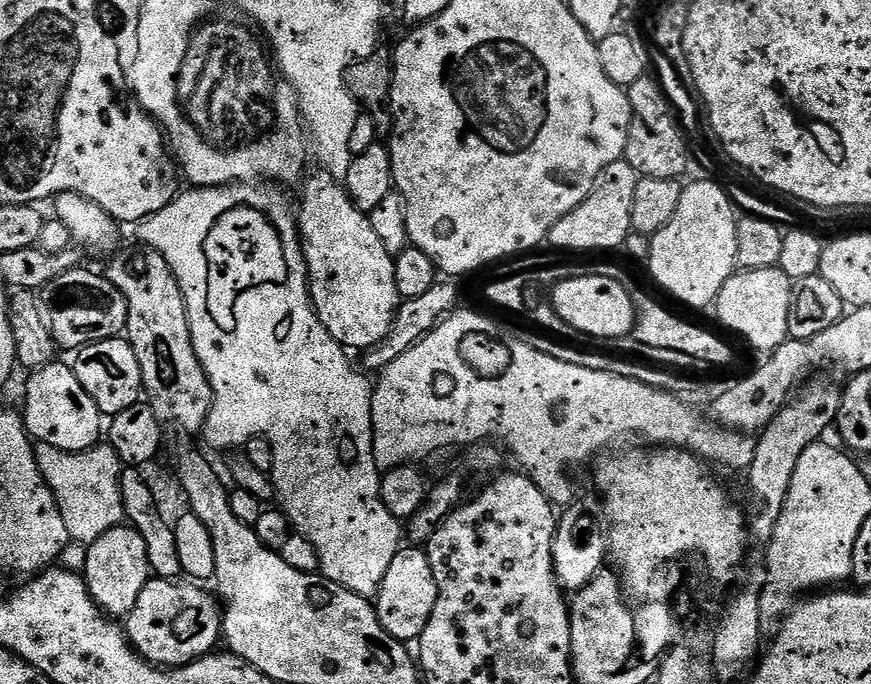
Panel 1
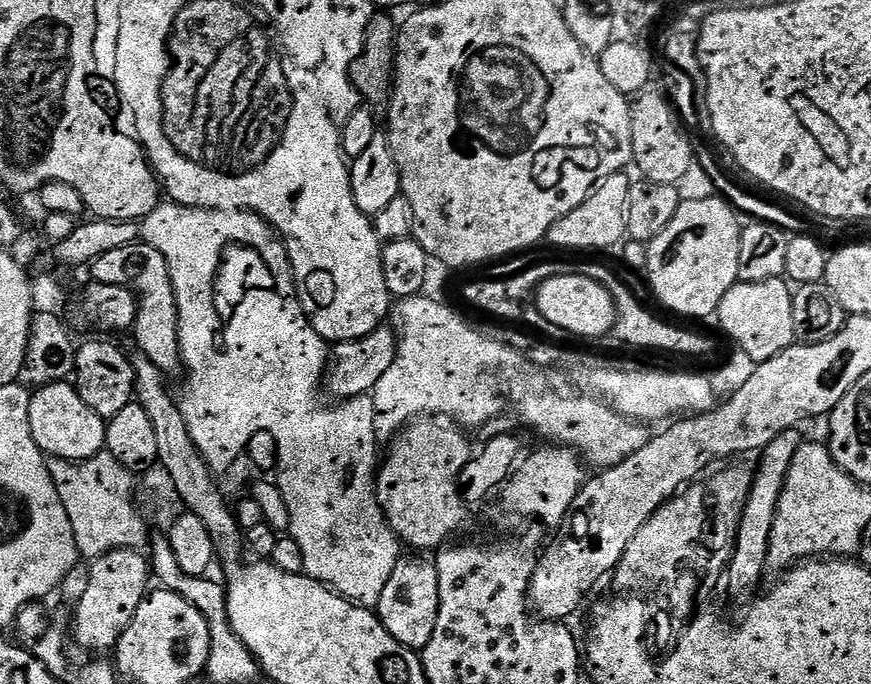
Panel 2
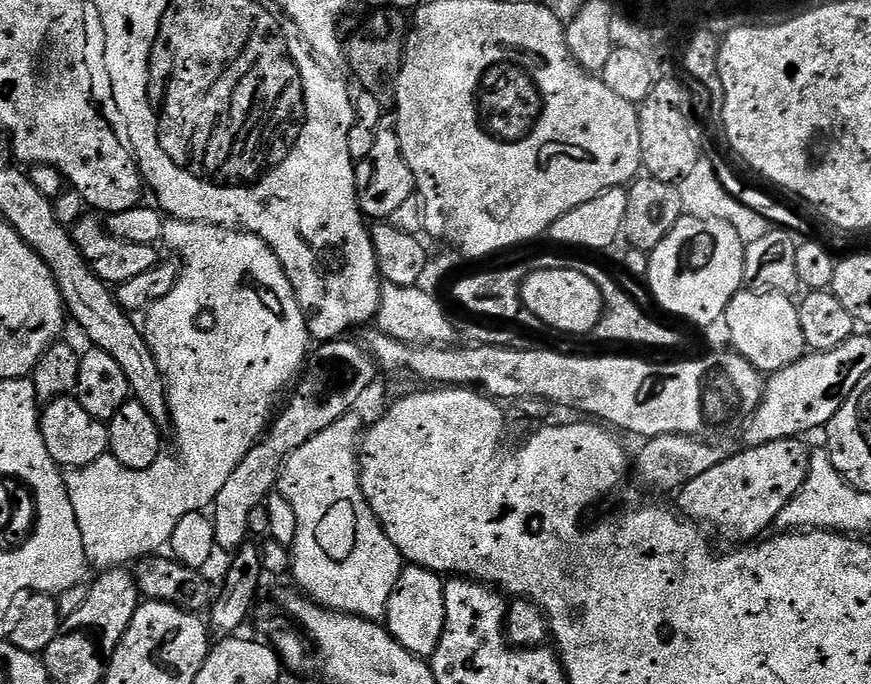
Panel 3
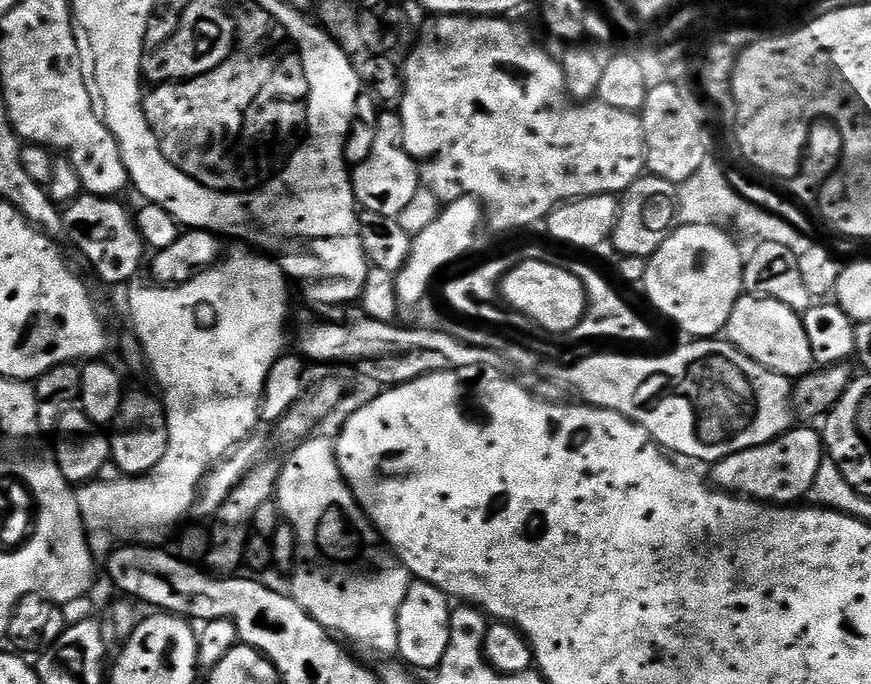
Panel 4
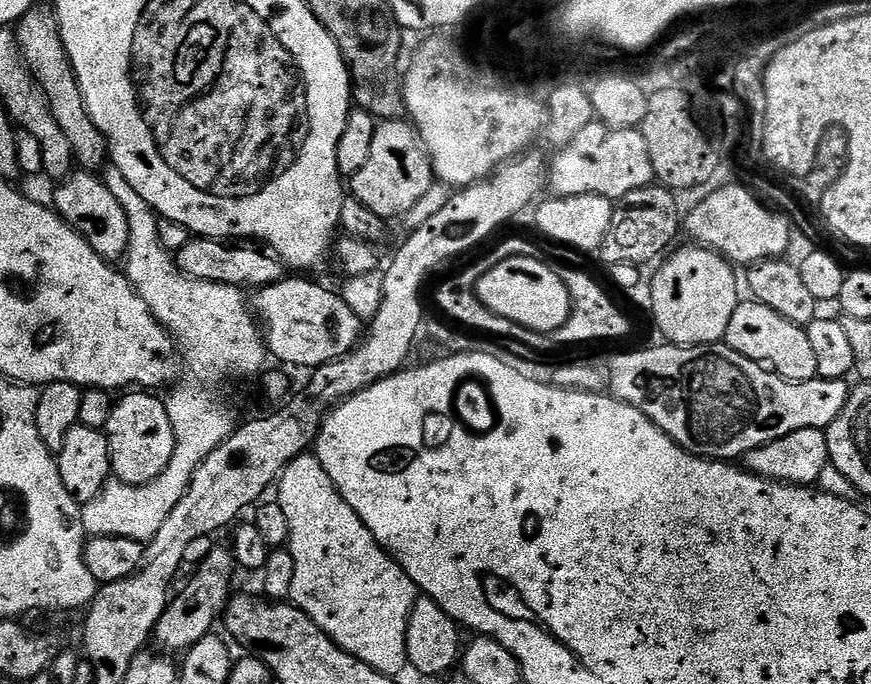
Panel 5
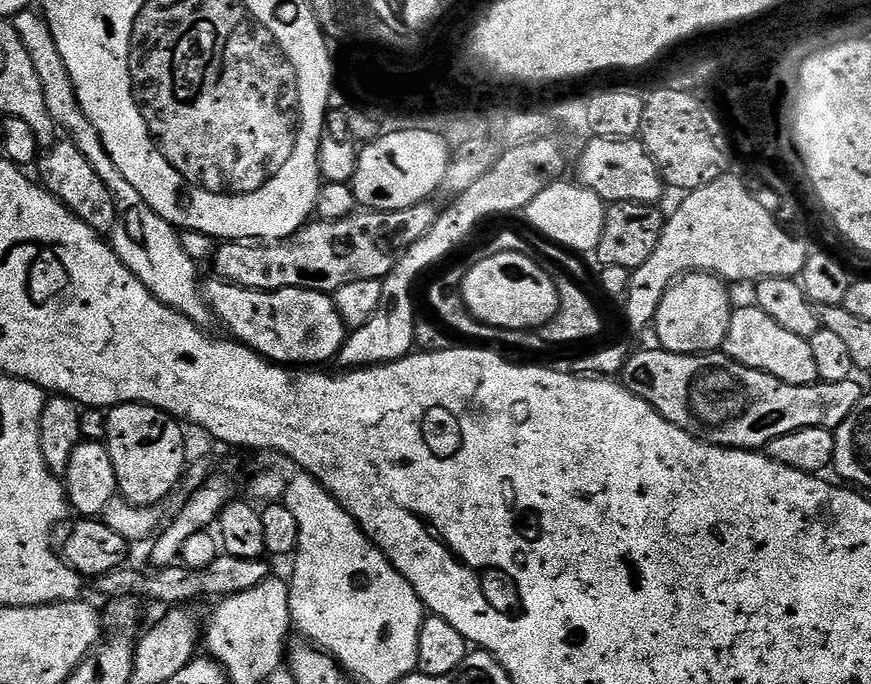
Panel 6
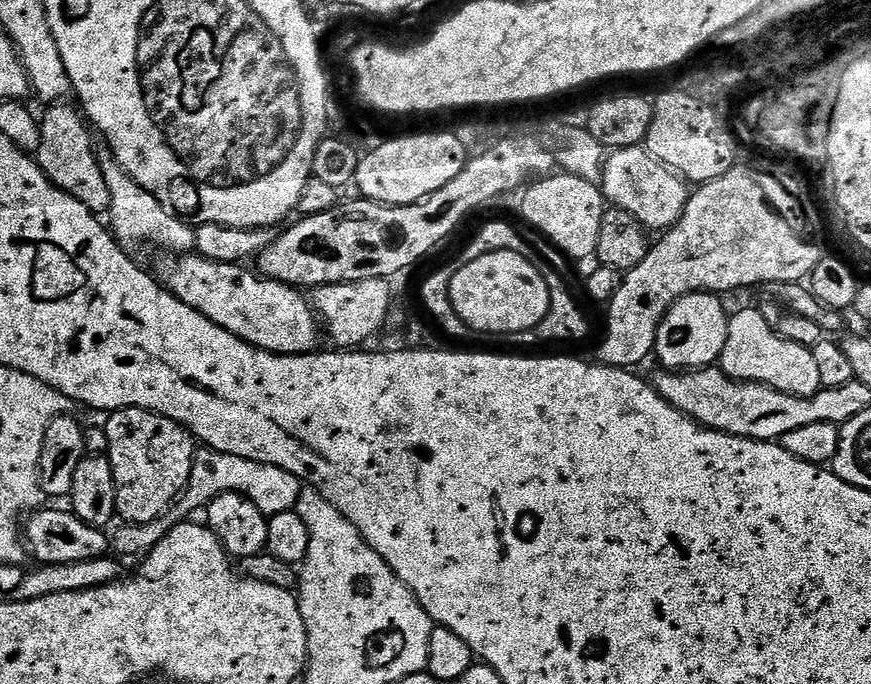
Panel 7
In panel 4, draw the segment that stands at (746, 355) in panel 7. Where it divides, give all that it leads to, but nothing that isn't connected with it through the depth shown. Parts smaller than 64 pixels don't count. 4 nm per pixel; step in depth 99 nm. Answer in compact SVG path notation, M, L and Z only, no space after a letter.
M751 294L741 296L734 310L730 310L726 339L739 352L774 374L799 378L813 371L814 353L806 339L801 313L790 310L790 306L782 306L777 300Z

